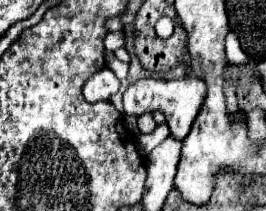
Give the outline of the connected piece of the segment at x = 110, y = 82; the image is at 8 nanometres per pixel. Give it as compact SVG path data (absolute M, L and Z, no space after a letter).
M102 68L88 78L88 82L82 88L82 94L86 102L100 102L100 100L110 100L110 96L114 96L118 90L120 90L120 80L116 78L116 74L108 68Z

